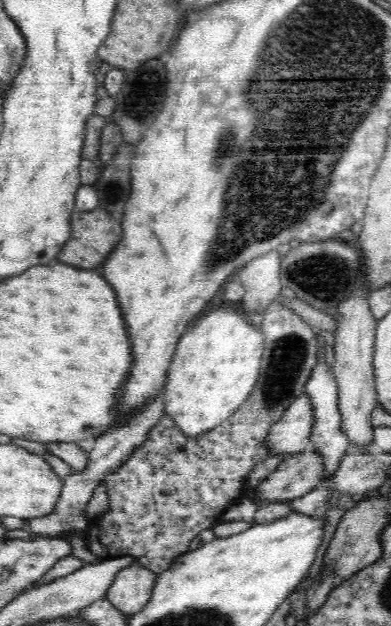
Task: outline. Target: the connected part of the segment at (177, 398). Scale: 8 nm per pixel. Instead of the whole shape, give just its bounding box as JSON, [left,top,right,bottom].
[162,307,263,438]

